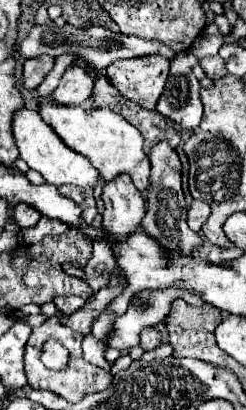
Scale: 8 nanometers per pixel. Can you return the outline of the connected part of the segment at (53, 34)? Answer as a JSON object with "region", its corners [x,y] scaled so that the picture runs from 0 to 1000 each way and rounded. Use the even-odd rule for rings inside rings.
{"region":[[[220,56],[195,61],[138,61],[114,80],[114,90],[89,100],[81,115],[81,134],[98,144],[122,139],[154,139],[154,134],[203,134],[203,139],[236,139],[252,129],[309,129],[317,139],[333,139],[341,149],[374,154],[390,168],[423,168],[447,154],[463,154],[472,144],[545,144],[545,139],[593,139],[593,134],[642,134],[642,139],[675,139],[683,149],[707,144],[707,124],[675,120],[675,110],[642,105],[642,100],[585,100],[561,90],[528,90],[528,85],[496,85],[496,80],[463,80],[447,71],[374,61],[358,71],[317,71],[293,61],[260,61],[260,66],[228,66]]]}

